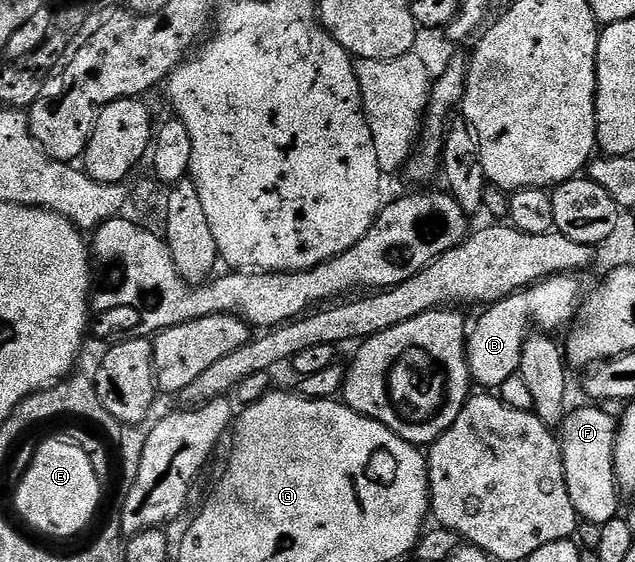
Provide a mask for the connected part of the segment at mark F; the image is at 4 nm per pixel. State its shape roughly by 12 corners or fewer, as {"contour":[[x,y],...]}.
{"contour":[[597,405],[559,429],[564,475],[580,520],[618,516],[618,422]]}

